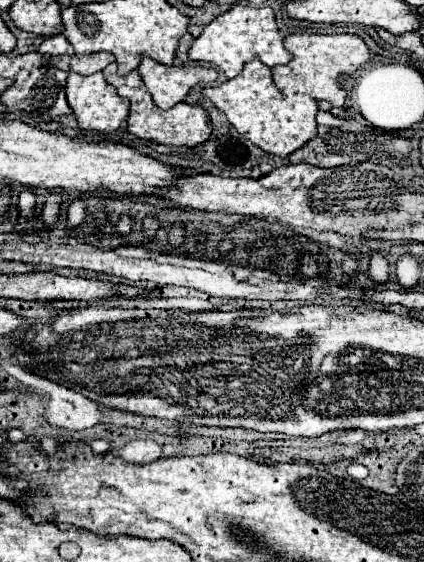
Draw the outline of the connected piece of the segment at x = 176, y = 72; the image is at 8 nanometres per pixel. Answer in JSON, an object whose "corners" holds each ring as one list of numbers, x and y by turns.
{"corners":[[149,56,141,60,137,72,143,78,143,84,151,94,153,102,163,110,181,102,187,96,187,92,199,82,193,68,165,66,153,62,153,58]]}

